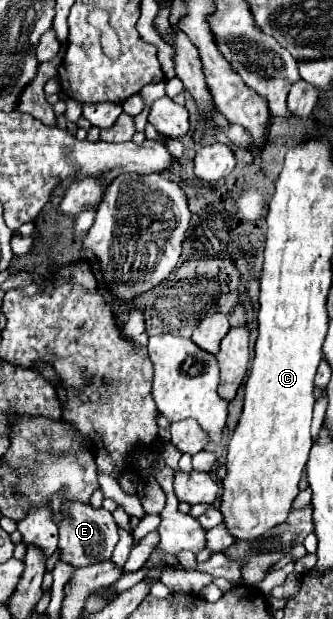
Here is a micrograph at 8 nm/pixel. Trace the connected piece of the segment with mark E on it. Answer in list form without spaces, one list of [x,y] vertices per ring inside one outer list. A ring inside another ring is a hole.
[[[62,501],[60,515],[64,517],[58,523],[60,529],[60,559],[66,563],[72,563],[74,567],[88,567],[92,563],[104,561],[112,557],[112,551],[118,543],[118,527],[112,517],[112,513],[100,509],[94,509],[90,503],[80,503],[80,501]]]

